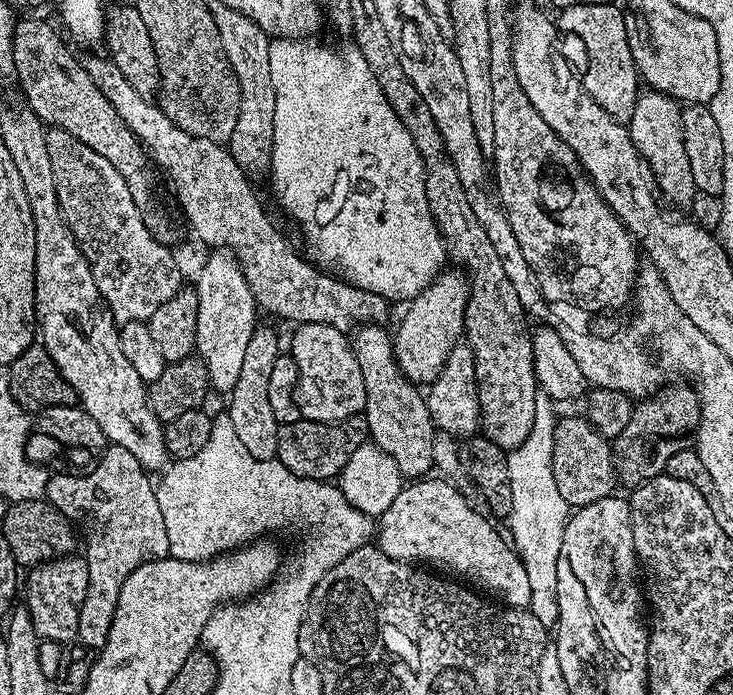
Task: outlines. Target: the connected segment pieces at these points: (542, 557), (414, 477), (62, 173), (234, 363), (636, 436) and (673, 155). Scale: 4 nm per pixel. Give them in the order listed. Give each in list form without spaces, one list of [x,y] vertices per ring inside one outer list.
[[[540,394],[536,397],[534,424],[526,441],[507,453],[507,473],[510,475],[512,511],[509,512],[510,540],[517,555],[526,566],[529,575],[530,604],[532,612],[544,628],[553,629],[557,623],[557,562],[561,553],[562,536],[568,524],[570,507],[559,493],[554,472],[552,456],[554,434],[558,413],[552,408],[551,399]]]
[[[361,324],[355,329],[351,337],[354,358],[358,358],[358,367],[362,370],[362,382],[366,382],[366,402],[364,403],[363,415],[368,423],[368,434],[371,443],[381,448],[394,461],[397,462],[398,470],[404,478],[415,482],[429,475],[433,471],[432,441],[438,435],[436,423],[430,418],[428,401],[425,393],[420,392],[413,381],[407,380],[396,361],[396,352],[392,348],[393,337],[387,327],[378,324]]]
[[[49,127],[46,131],[46,146],[50,150],[50,166],[54,170],[54,178],[60,195],[60,209],[64,211],[64,220],[80,243],[82,254],[94,274],[94,282],[100,291],[100,298],[112,311],[117,325],[129,324],[135,320],[147,322],[162,306],[162,302],[170,302],[174,294],[182,287],[180,281],[180,264],[172,257],[173,249],[156,239],[153,229],[144,225],[144,216],[140,213],[141,205],[132,197],[122,174],[114,170],[102,154],[97,154],[86,146],[86,142],[78,142],[74,134],[66,134],[66,130]]]
[[[216,250],[211,255],[200,268],[200,281],[194,284],[198,294],[195,355],[206,366],[209,385],[228,394],[238,382],[238,374],[242,374],[246,346],[250,346],[250,338],[256,333],[258,305],[235,255],[228,250]]]
[[[669,383],[661,387],[658,394],[641,399],[632,409],[626,430],[611,441],[612,464],[616,469],[617,481],[621,485],[639,486],[656,476],[663,476],[666,462],[670,462],[670,454],[689,447],[689,437],[695,433],[698,425],[700,399],[696,397],[695,388],[687,383]]]
[[[644,90],[637,95],[634,114],[631,120],[627,121],[626,127],[634,146],[640,152],[641,161],[652,174],[659,195],[680,208],[688,208],[692,204],[692,199],[697,198],[698,191],[683,145],[683,132],[680,129],[681,111],[681,105],[671,96]]]

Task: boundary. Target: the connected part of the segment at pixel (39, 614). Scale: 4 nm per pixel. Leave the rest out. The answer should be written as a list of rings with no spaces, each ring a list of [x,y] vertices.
[[[83,555],[60,556],[47,564],[38,564],[28,576],[28,589],[23,589],[22,600],[34,622],[36,635],[43,640],[52,640],[68,646],[78,637],[78,614],[82,602],[86,602],[88,589],[88,561]]]

